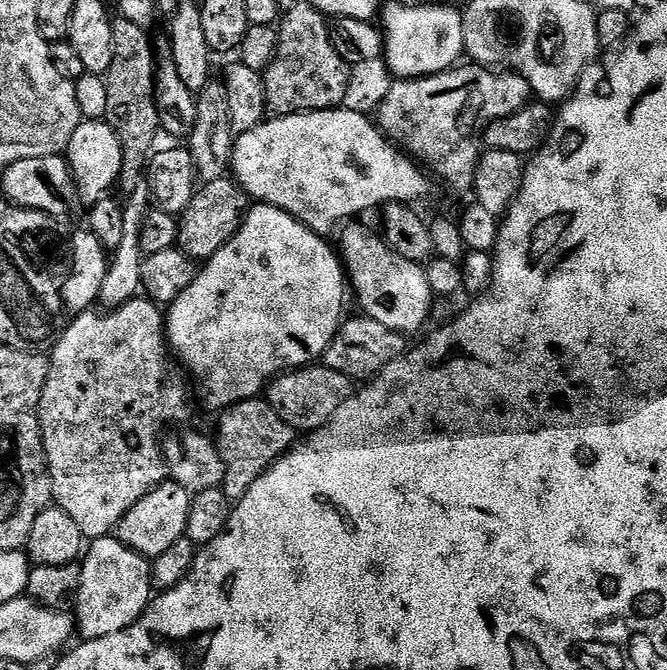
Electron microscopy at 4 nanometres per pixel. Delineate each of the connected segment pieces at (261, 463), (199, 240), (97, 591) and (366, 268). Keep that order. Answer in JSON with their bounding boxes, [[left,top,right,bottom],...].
[[216,398,296,500],[177,176,247,260],[74,535,150,640],[338,222,434,332]]

